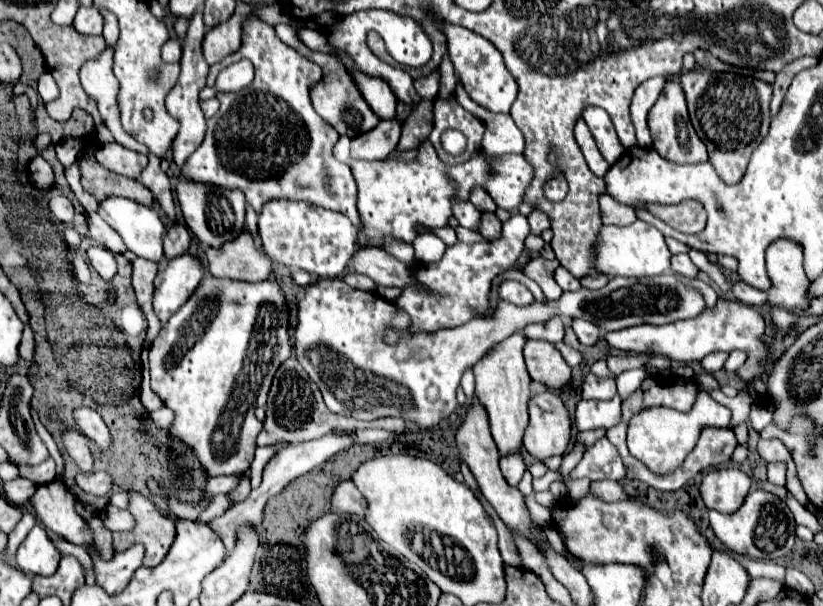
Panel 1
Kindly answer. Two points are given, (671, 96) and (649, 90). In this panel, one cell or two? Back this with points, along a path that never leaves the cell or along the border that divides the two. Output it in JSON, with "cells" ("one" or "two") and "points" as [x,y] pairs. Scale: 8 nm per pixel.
{"cells":"two","points":[[651,147],[653,139],[651,138],[647,122],[648,113],[656,104],[660,93],[662,93],[668,81]]}

